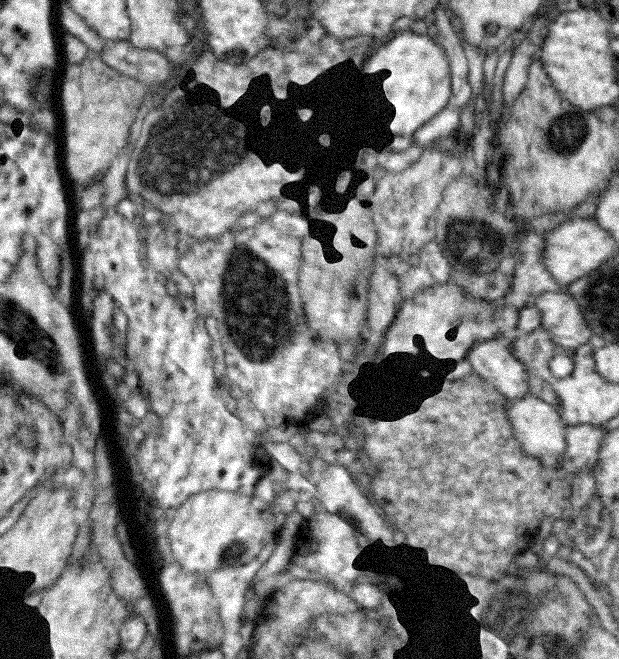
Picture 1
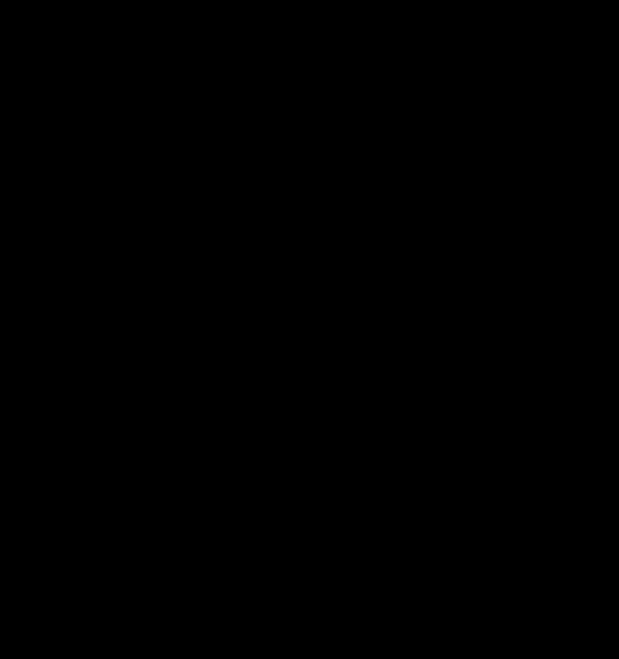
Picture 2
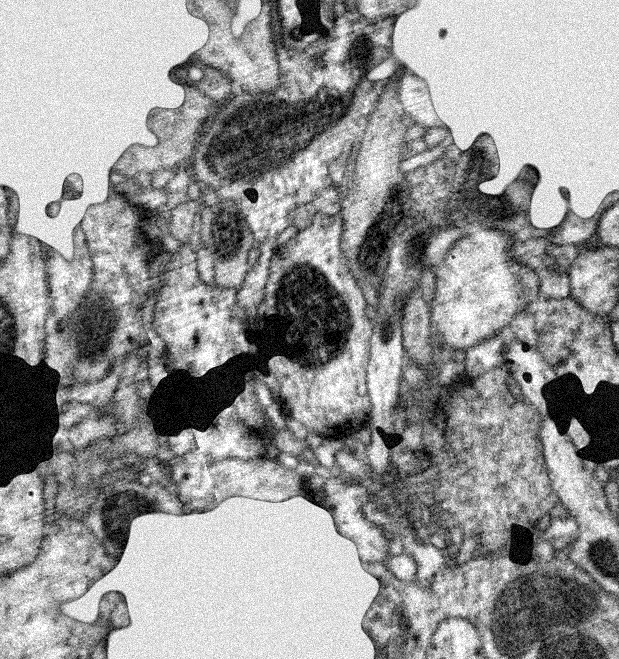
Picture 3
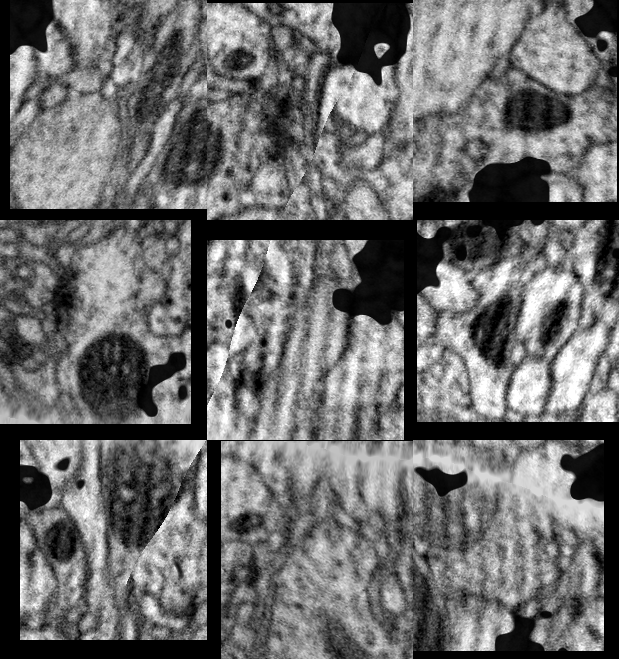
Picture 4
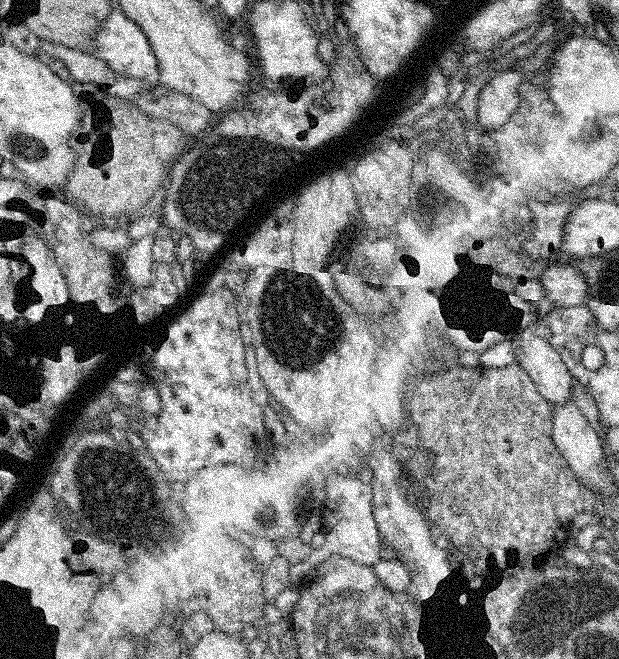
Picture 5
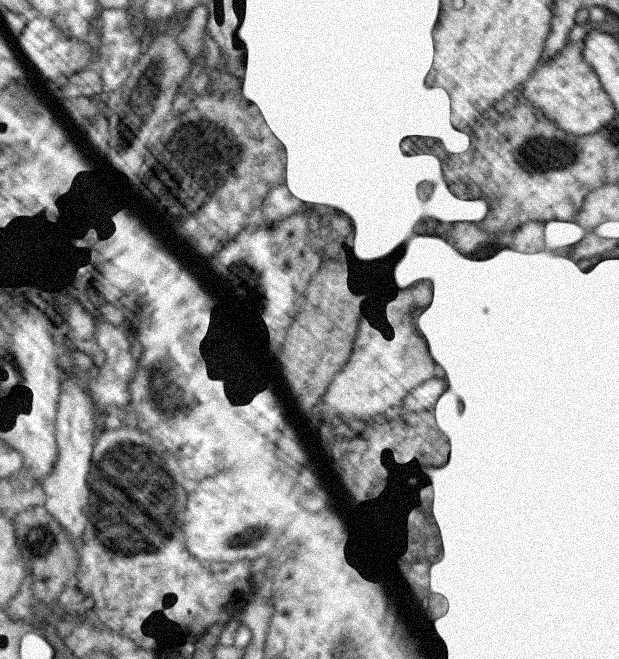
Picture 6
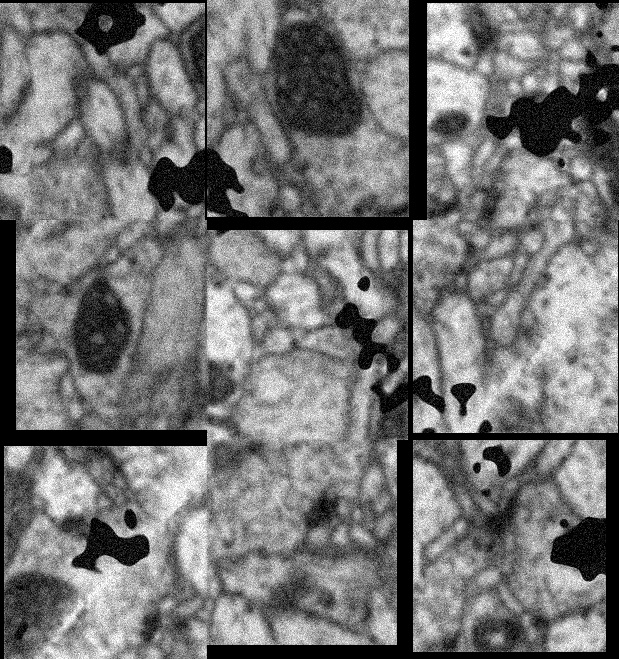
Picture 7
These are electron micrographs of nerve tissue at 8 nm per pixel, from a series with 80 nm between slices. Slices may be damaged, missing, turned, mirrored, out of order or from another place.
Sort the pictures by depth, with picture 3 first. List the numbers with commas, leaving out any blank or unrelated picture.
3, 5, 1, 7, 6, 4

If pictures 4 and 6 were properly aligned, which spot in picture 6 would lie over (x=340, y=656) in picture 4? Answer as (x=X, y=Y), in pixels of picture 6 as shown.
(x=326, y=642)

